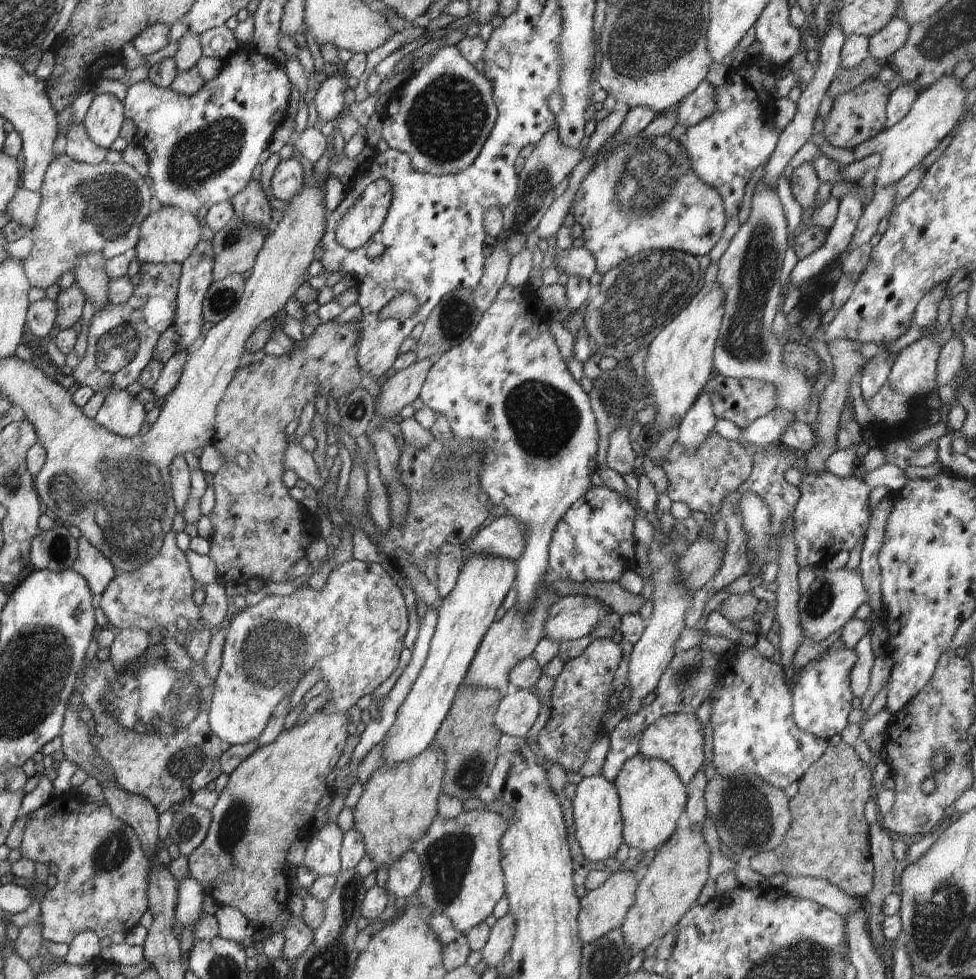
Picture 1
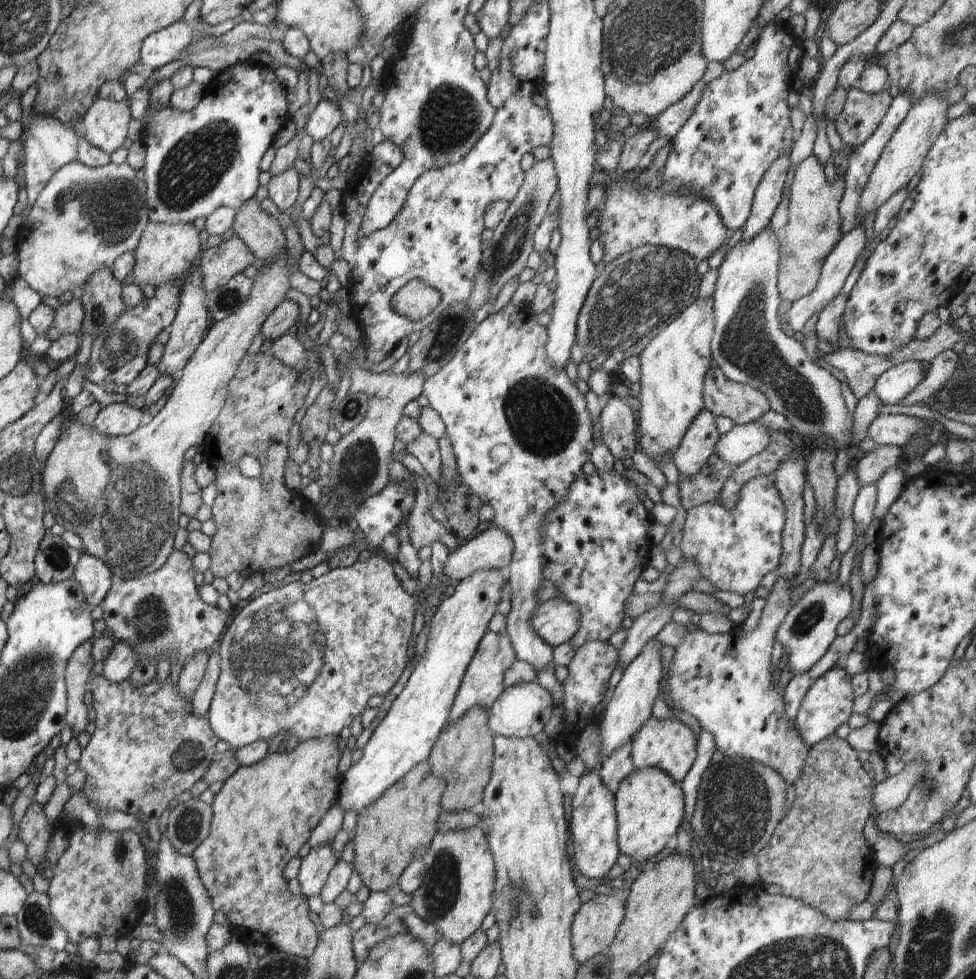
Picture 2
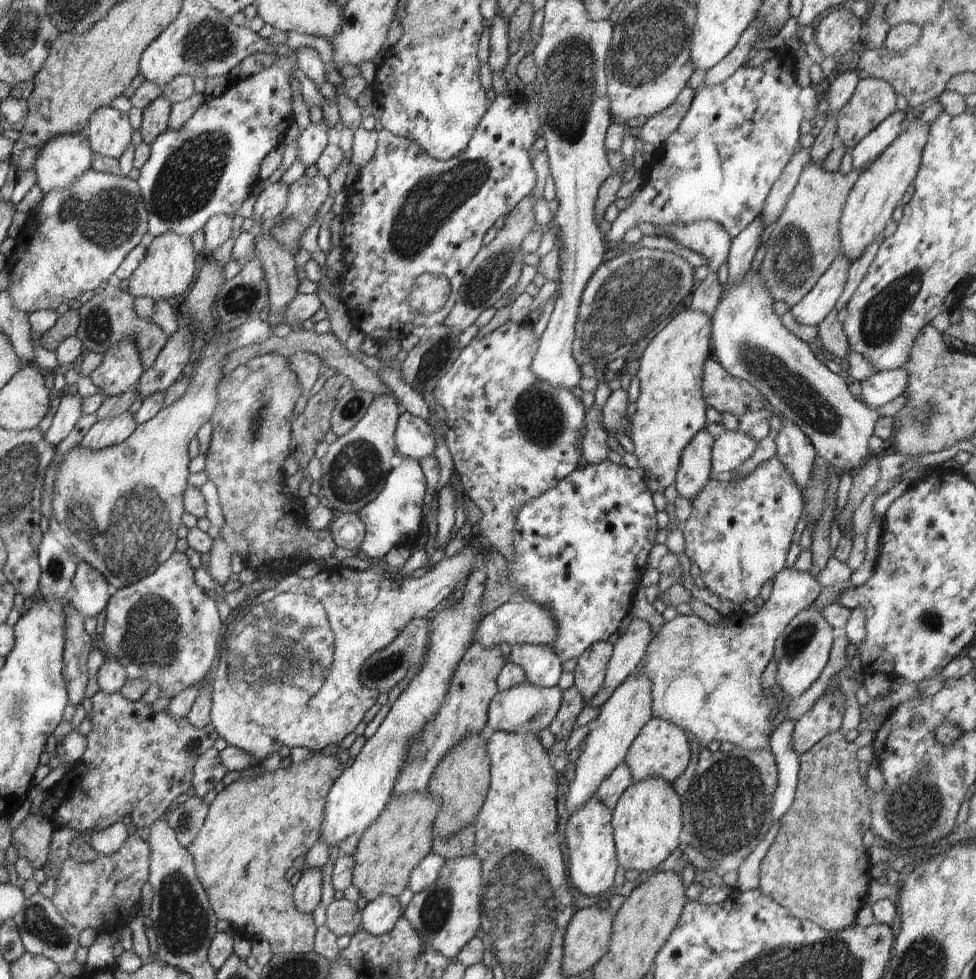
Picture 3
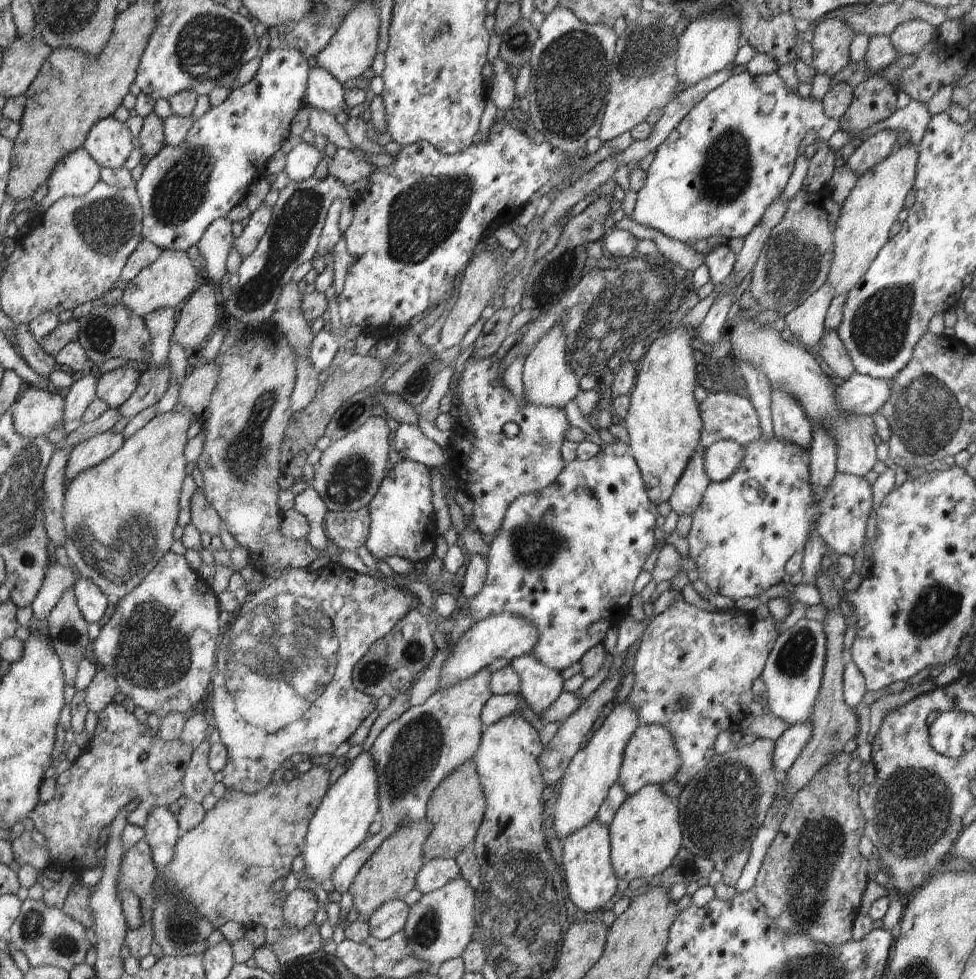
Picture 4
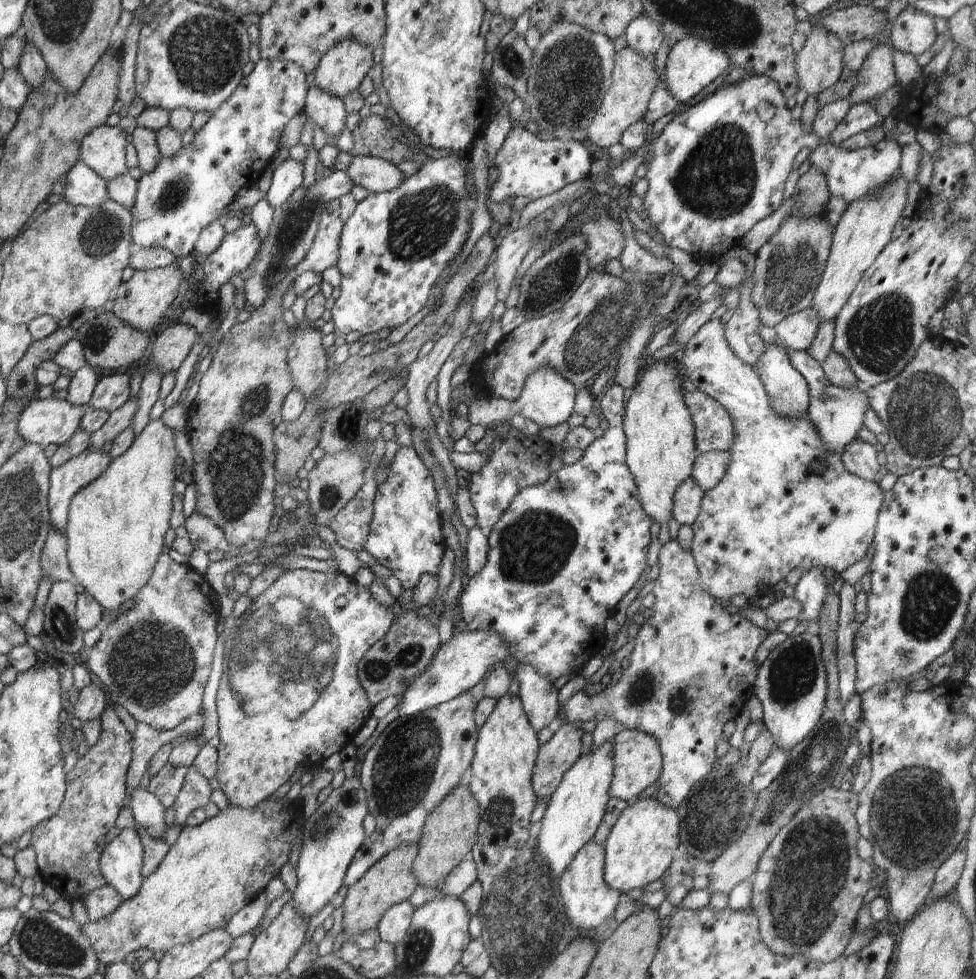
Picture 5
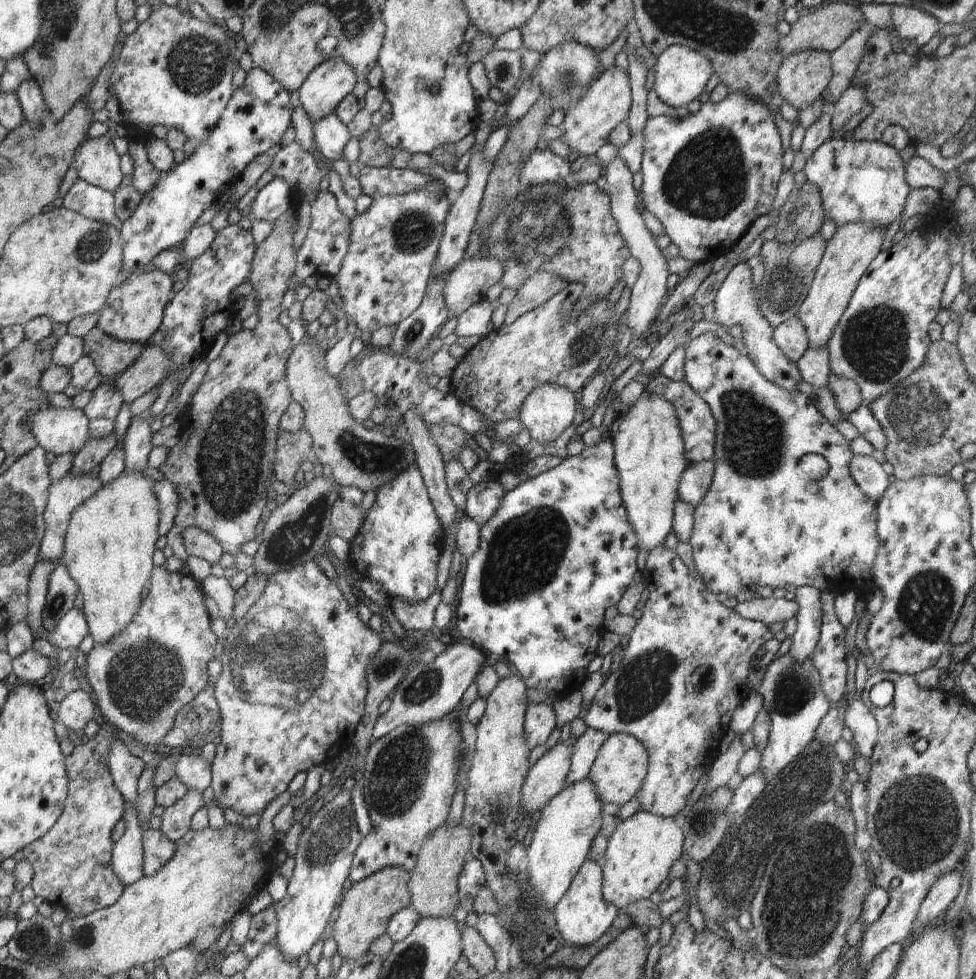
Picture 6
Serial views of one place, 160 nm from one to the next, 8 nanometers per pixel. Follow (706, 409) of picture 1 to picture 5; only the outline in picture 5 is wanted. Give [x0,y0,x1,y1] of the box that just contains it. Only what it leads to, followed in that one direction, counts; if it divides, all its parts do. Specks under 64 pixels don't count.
[672,477,703,526]

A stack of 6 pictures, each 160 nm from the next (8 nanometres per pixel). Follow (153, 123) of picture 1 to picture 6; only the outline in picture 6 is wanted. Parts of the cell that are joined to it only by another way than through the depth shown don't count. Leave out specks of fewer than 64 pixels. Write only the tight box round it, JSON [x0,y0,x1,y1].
[120,67,293,276]

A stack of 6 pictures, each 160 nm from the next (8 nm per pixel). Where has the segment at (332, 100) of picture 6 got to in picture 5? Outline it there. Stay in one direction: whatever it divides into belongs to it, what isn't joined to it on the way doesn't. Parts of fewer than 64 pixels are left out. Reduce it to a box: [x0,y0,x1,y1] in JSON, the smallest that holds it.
[314,40,372,100]

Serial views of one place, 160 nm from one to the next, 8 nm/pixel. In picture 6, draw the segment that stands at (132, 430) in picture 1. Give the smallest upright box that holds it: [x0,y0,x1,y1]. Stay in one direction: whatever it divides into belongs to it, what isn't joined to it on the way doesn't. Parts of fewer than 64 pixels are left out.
[39,474,102,562]

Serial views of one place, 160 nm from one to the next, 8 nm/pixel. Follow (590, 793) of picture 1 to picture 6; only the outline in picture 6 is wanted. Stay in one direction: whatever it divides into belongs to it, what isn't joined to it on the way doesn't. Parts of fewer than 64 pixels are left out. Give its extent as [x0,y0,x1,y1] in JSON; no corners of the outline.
[554,859,619,948]

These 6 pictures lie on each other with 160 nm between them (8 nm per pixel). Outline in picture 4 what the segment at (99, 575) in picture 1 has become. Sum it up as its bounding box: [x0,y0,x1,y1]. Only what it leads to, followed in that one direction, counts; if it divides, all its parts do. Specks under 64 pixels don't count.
[73,576,108,623]

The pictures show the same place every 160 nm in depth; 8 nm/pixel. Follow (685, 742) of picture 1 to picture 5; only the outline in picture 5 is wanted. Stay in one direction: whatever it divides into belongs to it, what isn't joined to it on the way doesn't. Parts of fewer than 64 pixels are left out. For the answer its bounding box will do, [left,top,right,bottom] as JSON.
[608,730,662,803]

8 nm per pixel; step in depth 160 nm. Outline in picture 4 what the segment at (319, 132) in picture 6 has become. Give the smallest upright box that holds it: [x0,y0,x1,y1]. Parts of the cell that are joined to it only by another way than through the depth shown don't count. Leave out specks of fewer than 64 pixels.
[306,65,346,116]

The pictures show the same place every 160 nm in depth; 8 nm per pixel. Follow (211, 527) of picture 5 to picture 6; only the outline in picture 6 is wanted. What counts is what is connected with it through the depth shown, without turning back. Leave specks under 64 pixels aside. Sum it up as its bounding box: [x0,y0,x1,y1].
[181,528,224,566]

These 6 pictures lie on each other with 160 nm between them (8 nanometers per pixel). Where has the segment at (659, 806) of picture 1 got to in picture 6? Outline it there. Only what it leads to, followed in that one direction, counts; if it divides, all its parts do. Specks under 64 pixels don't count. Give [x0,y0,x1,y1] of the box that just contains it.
[602,810,684,912]

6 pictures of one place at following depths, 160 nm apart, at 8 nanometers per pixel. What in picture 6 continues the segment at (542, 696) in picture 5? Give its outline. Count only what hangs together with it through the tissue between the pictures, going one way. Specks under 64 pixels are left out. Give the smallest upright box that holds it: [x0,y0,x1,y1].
[524,703,556,750]

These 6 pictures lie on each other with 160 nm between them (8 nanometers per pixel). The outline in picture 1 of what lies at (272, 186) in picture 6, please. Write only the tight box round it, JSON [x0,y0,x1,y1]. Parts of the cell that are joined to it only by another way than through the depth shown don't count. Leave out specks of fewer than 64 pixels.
[315,71,348,124]

